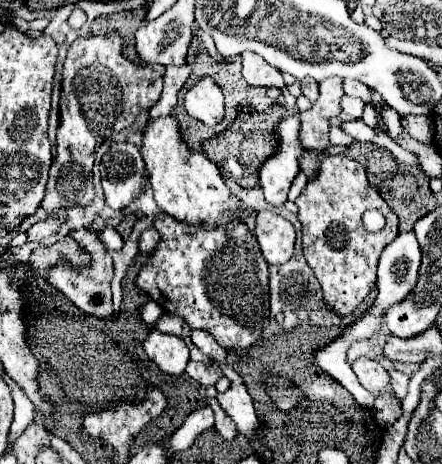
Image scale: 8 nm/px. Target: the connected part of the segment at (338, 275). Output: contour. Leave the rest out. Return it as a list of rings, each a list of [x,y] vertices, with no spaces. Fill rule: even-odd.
[[[322,155],[320,171],[314,181],[302,189],[296,199],[298,221],[304,233],[304,255],[322,285],[324,299],[330,301],[338,315],[352,315],[376,283],[376,263],[384,245],[398,235],[398,217],[368,183],[364,167],[350,157]],[[364,209],[382,211],[386,225],[378,233],[368,233],[362,227]]]

